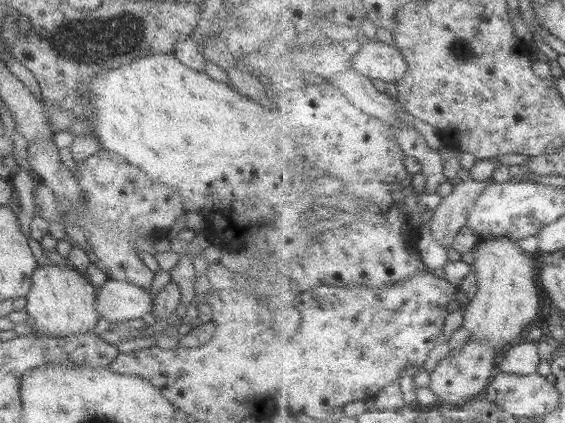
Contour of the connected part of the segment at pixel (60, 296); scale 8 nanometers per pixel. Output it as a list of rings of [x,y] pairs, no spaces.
[[[46,260],[39,264],[31,277],[28,294],[25,295],[25,312],[34,319],[32,329],[54,338],[78,336],[93,333],[94,324],[101,316],[94,308],[96,288],[89,283],[88,278],[70,266],[56,266]]]

